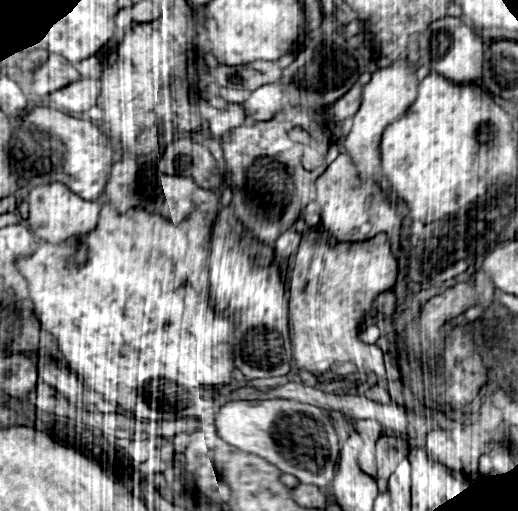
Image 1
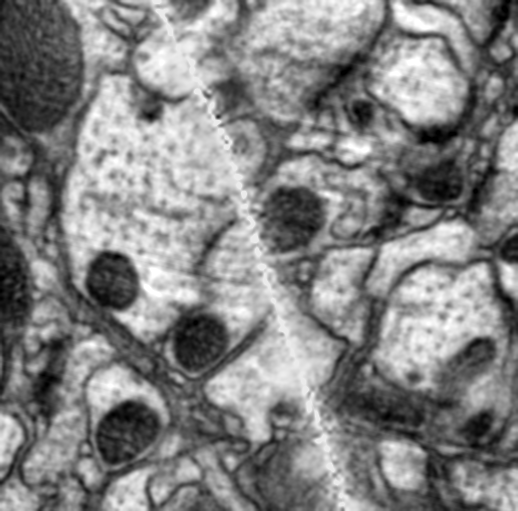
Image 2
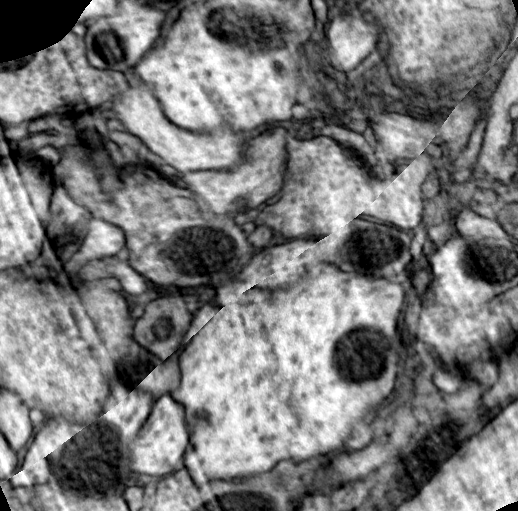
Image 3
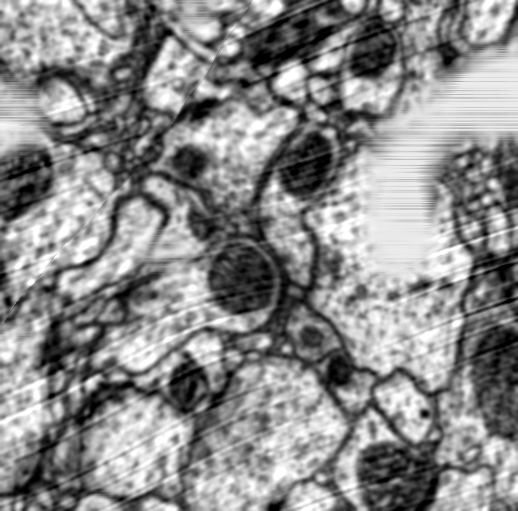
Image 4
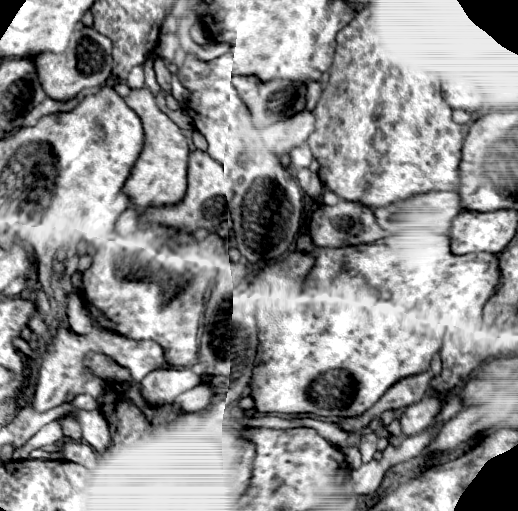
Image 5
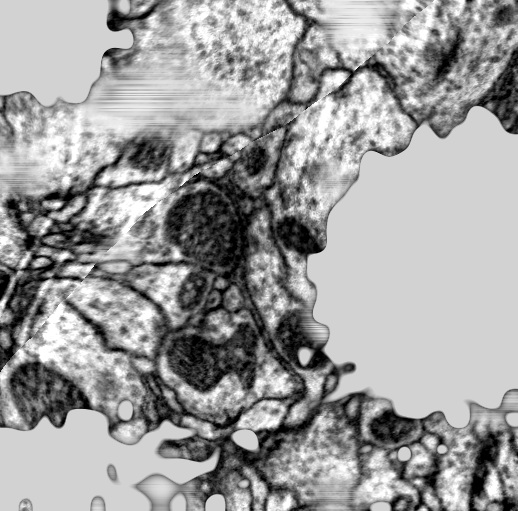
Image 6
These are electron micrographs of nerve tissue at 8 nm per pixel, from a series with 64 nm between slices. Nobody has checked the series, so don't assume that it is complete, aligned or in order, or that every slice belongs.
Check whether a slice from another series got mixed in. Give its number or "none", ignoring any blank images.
none

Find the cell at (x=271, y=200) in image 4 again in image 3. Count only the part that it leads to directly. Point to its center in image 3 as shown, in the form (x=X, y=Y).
(x=378, y=251)

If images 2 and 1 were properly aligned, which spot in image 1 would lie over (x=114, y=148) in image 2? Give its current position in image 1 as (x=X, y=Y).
(x=81, y=311)

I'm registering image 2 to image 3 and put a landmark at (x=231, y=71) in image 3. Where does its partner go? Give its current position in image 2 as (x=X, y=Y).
(x=433, y=337)

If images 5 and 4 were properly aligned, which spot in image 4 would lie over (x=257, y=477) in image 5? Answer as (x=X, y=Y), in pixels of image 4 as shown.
(x=401, y=84)

